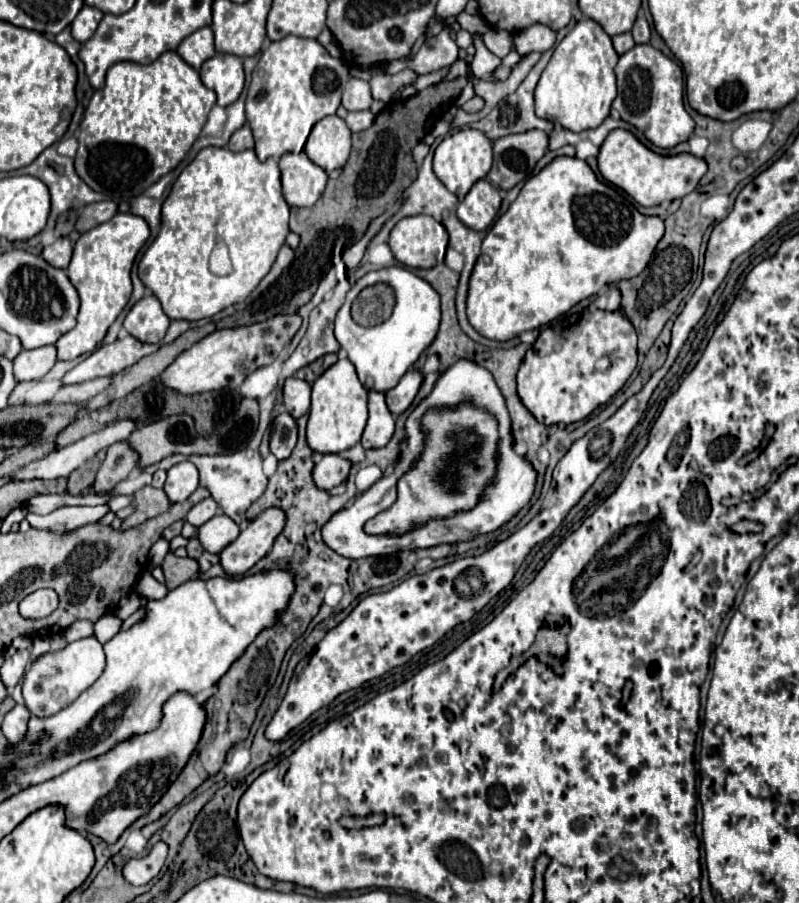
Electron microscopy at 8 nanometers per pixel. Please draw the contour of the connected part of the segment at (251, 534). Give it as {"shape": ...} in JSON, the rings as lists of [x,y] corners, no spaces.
{"shape":[[[279,508],[265,510],[257,520],[251,520],[247,528],[231,542],[221,554],[219,564],[229,576],[241,576],[251,570],[273,546],[273,540],[285,526],[285,512]]]}

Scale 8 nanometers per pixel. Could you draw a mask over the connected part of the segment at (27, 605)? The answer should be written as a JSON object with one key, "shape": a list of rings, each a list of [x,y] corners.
{"shape":[[[43,588],[23,598],[23,602],[19,604],[19,610],[23,618],[45,618],[57,608],[57,602],[59,602],[57,594],[49,588]]]}

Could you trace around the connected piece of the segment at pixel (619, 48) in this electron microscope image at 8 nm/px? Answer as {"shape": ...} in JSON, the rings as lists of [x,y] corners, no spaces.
{"shape":[[[625,32],[625,34],[617,34],[617,36],[613,36],[611,40],[613,40],[613,48],[615,48],[615,52],[617,52],[617,54],[625,54],[627,50],[631,50],[631,48],[635,46],[631,32]]]}

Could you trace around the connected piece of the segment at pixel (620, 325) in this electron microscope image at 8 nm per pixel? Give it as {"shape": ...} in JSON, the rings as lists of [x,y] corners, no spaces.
{"shape":[[[595,310],[589,316],[573,316],[561,322],[541,330],[517,374],[517,392],[523,404],[545,426],[587,418],[621,390],[637,366],[637,332],[621,316],[621,310]]]}

